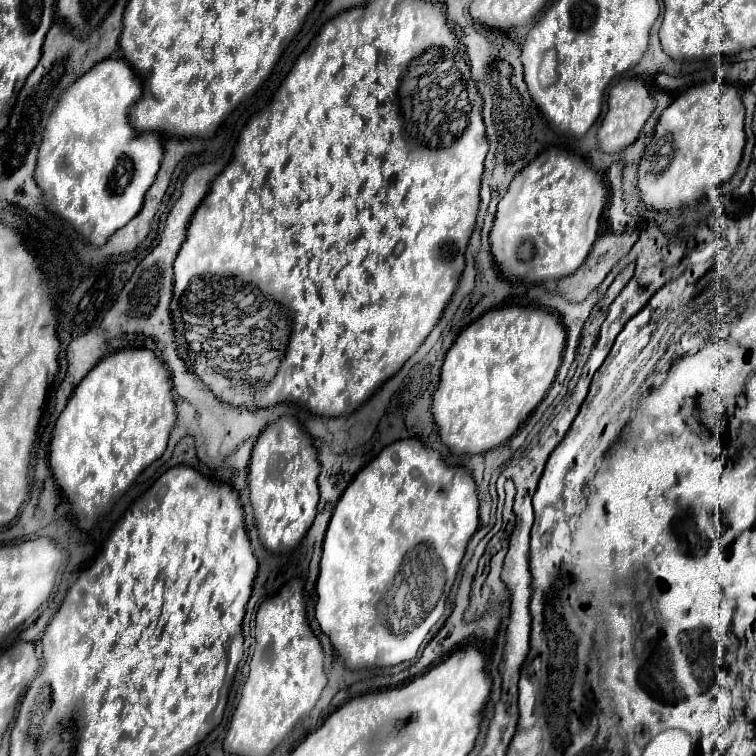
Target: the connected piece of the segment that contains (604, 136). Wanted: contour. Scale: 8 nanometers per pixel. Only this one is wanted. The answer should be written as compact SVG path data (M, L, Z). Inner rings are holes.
M623 78L619 82L615 82L609 88L609 98L607 98L607 114L603 118L603 124L597 132L597 140L603 152L621 152L623 148L627 148L629 144L633 144L643 128L643 124L647 122L647 118L653 114L655 110L655 102L649 96L647 86L643 84L643 80L639 78Z

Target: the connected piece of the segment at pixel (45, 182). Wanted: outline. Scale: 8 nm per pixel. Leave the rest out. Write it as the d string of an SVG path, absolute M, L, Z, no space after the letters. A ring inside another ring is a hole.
M123 58L101 60L95 68L91 68L91 72L87 72L87 76L81 76L75 84L71 84L71 88L67 88L67 92L63 92L59 108L55 108L43 132L35 182L43 190L45 206L59 218L67 220L93 246L105 244L109 236L139 214L145 192L155 182L163 160L161 136L155 132L135 132L129 124L129 110L141 100L141 96L143 86Z

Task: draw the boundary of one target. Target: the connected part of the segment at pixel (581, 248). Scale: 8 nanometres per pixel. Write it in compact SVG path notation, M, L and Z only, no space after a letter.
M551 147L525 166L497 204L491 230L491 252L503 276L511 282L559 280L579 268L599 232L599 218L607 204L601 176L583 158Z

